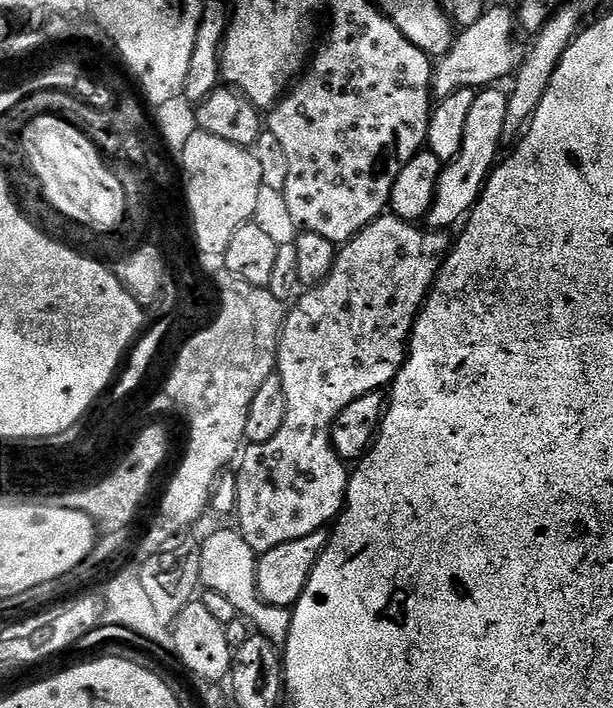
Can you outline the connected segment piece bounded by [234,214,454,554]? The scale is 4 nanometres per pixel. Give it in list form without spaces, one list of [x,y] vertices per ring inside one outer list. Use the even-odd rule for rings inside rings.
[[[391,214],[379,216],[372,224],[368,224],[354,239],[349,240],[337,251],[336,261],[327,278],[319,281],[315,286],[309,287],[312,289],[309,292],[307,289],[300,299],[287,309],[284,317],[284,329],[280,331],[280,349],[276,355],[278,375],[282,382],[282,390],[286,394],[286,422],[282,422],[278,434],[274,434],[274,438],[270,438],[270,442],[248,444],[238,456],[240,469],[235,469],[234,472],[236,478],[234,517],[236,516],[237,520],[235,523],[238,525],[238,530],[242,534],[246,546],[250,546],[250,550],[254,550],[257,554],[269,552],[274,550],[274,546],[282,546],[286,542],[294,542],[298,538],[306,538],[306,534],[314,534],[327,529],[343,512],[348,498],[350,468],[334,450],[332,424],[338,418],[338,414],[342,414],[342,410],[346,410],[346,406],[350,406],[350,402],[354,402],[354,398],[362,398],[362,394],[381,391],[396,379],[401,366],[408,359],[408,341],[412,338],[412,328],[420,316],[420,309],[423,308],[425,300],[428,299],[428,294],[431,292],[437,276],[440,275],[440,268],[443,267],[444,260],[451,252],[454,243],[453,237],[451,235],[448,237],[449,233],[447,231],[421,228],[415,223],[400,220]]]

